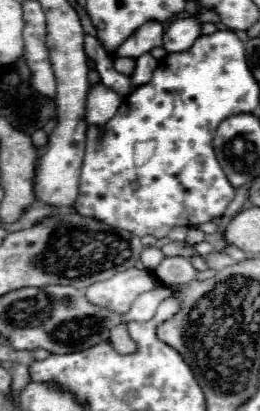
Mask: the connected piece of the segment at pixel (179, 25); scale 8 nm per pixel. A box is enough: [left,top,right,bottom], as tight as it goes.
[162,19,200,53]

